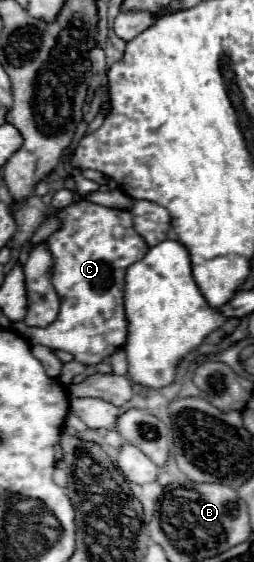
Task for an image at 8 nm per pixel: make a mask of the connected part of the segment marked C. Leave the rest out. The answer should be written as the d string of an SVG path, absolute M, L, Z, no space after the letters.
M86 200L72 202L70 206L56 212L60 228L44 240L44 246L52 254L52 286L60 298L60 314L48 330L18 332L30 344L42 344L52 350L64 350L82 364L98 364L102 358L112 356L126 342L126 314L124 314L124 278L126 270L146 254L148 246L142 236L134 230L134 218L128 210L106 208Z

